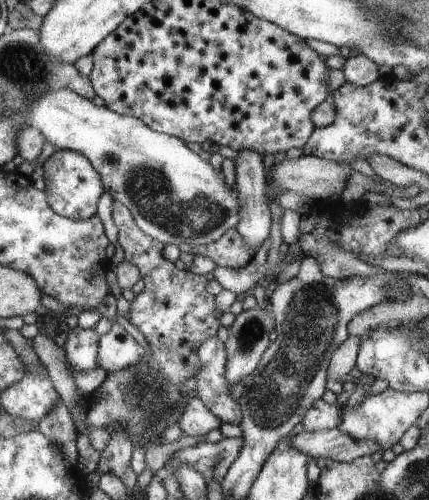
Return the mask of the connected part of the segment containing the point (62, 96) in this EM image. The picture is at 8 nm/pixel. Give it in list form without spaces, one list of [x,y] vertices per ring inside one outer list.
[[[49,88],[29,101],[25,121],[29,127],[39,130],[55,150],[71,150],[86,157],[102,176],[103,189],[130,211],[146,236],[164,245],[174,244],[180,252],[190,252],[222,238],[241,221],[238,194],[235,187],[226,184],[223,173],[190,151],[183,140],[154,132],[140,119],[116,114],[105,106],[97,107],[90,97],[77,95],[69,88]]]

